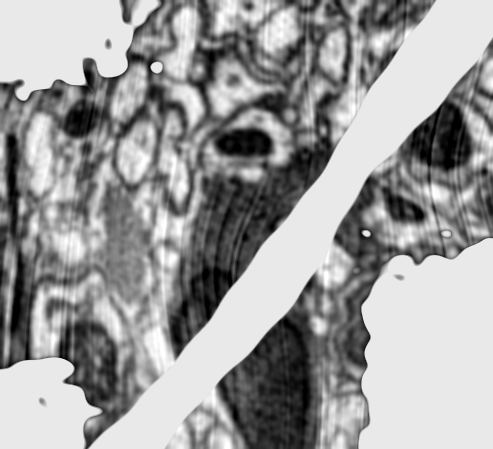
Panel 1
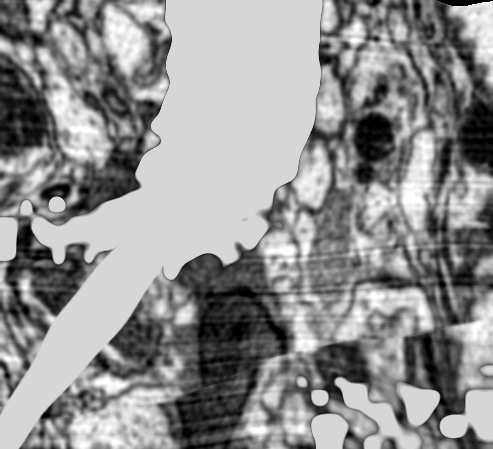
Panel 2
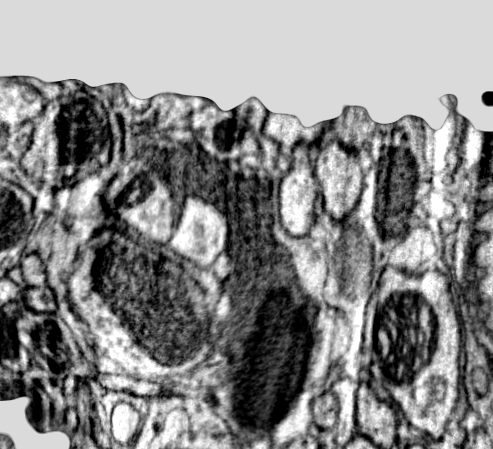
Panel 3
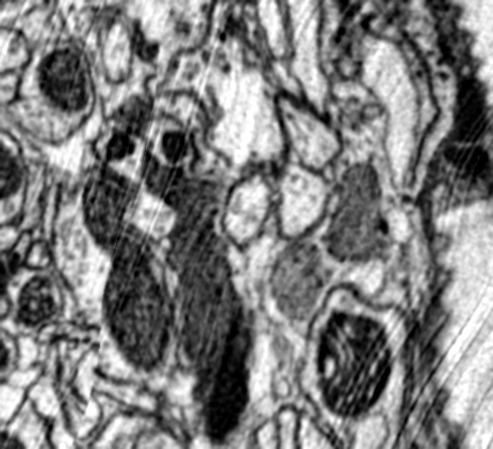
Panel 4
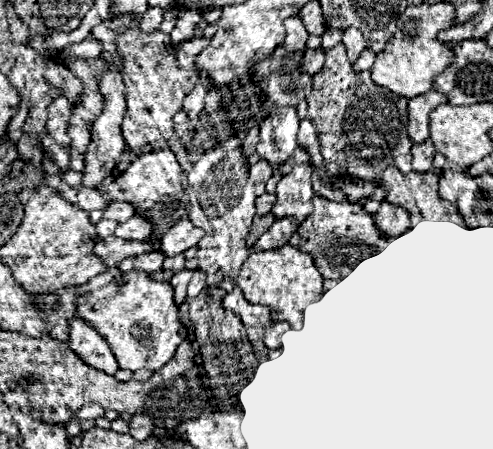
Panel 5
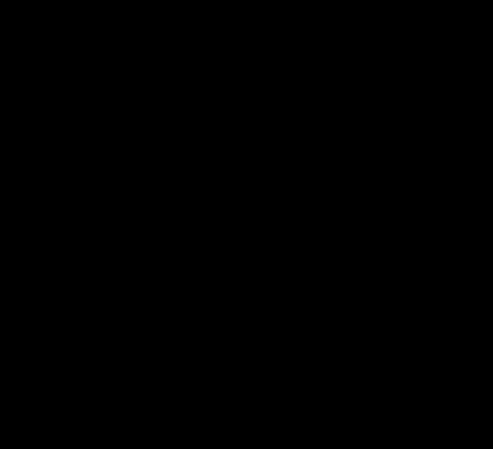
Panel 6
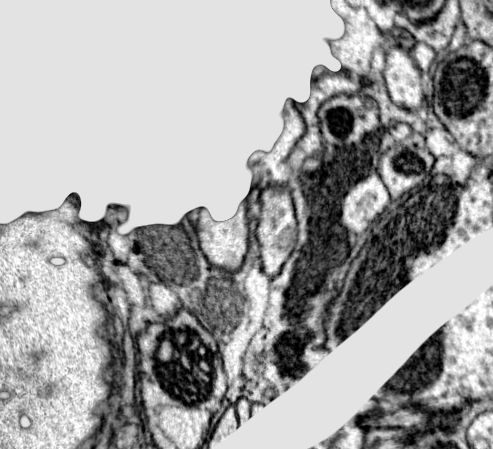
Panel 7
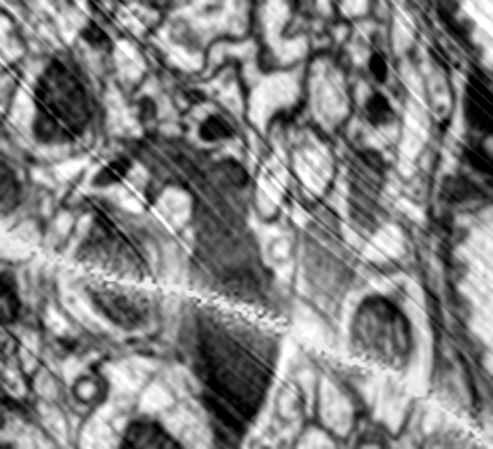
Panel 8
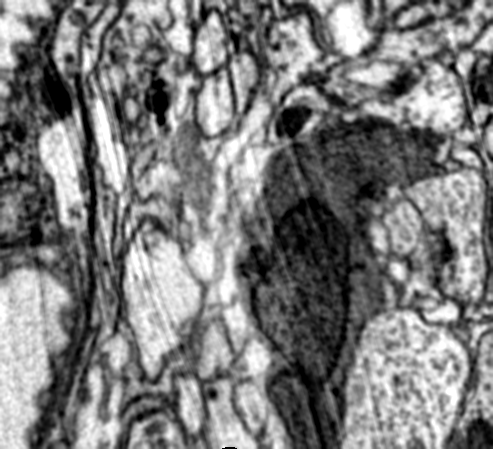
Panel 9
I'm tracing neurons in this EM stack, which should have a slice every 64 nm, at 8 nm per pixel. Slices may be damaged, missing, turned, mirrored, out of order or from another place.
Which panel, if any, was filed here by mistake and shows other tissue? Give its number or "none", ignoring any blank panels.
5

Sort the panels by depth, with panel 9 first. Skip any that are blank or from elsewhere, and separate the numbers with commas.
9, 2, 1, 8, 3, 4, 7

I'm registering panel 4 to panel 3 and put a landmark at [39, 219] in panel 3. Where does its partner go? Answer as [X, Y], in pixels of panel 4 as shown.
[35, 167]

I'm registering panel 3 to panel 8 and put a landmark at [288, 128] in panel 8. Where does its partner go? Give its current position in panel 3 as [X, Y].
[315, 136]

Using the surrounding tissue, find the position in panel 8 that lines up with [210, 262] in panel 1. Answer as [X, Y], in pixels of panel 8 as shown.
[236, 251]

